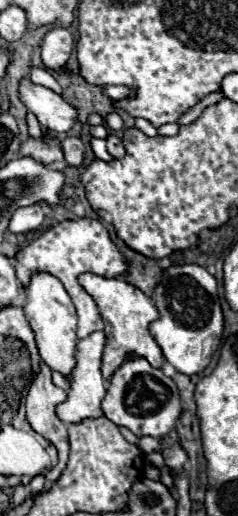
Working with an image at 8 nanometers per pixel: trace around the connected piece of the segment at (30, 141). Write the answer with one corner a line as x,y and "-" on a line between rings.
28,137
22,145
20,145
20,151
18,151
20,157
32,157
36,159
38,163
44,163
44,165
50,165
54,161
62,161
64,155
60,151
60,145
56,139
52,137
44,137
44,139
34,139
34,137

